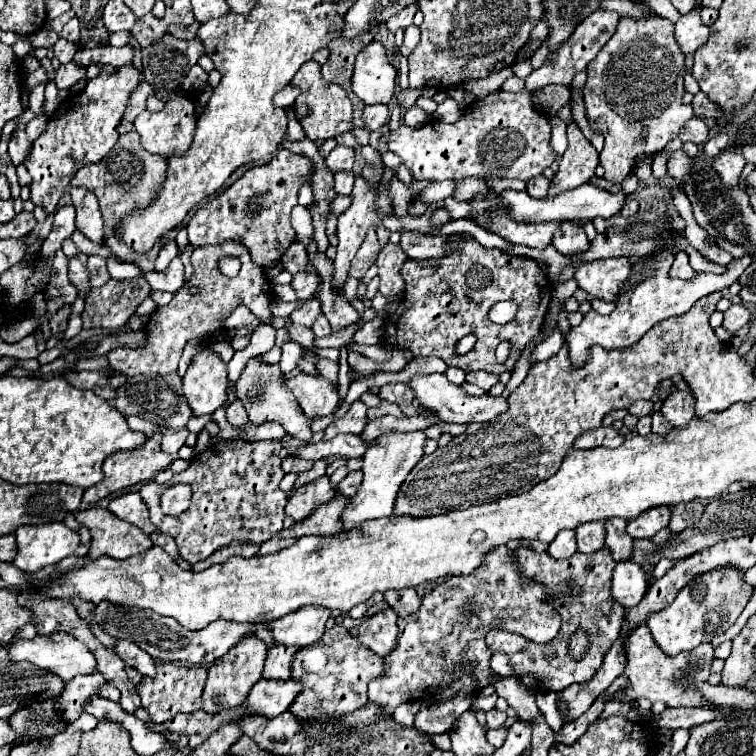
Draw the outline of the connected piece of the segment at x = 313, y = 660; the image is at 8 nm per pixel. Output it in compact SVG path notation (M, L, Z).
M333 625L317 643L307 645L293 655L291 677L293 681L301 683L301 691L297 695L297 701L293 701L287 711L301 721L317 719L333 723L337 719L343 719L347 713L367 705L367 683L381 675L383 667L383 657L367 651L367 647L361 647L361 643L357 643L357 637L351 635L349 629Z

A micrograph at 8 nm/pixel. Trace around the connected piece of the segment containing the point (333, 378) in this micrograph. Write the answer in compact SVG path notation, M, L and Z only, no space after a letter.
M319 359L317 361L317 369L319 369L319 373L325 377L325 379L329 379L331 383L337 383L337 363L335 361L329 361L329 359Z

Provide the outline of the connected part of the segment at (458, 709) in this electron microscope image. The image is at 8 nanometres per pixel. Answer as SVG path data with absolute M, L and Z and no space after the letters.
M455 695L447 701L435 701L435 705L421 705L419 713L415 715L415 727L425 733L447 733L455 719L465 713L475 695Z

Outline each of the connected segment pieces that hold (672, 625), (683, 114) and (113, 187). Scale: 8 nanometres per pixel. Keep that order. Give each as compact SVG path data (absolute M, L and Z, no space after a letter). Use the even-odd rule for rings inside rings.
M721 567L717 571L703 573L695 577L689 585L685 585L669 607L649 615L647 627L651 629L655 643L665 655L679 655L681 651L691 651L701 643L711 643L713 637L729 629L743 611L749 597L751 585L743 581L743 571Z
M653 15L649 19L629 19L621 17L619 27L611 41L599 51L599 55L587 65L587 83L583 89L583 99L587 105L587 119L595 133L605 137L601 151L601 167L605 169L605 179L613 185L619 185L633 169L633 163L639 155L659 153L667 141L675 139L687 119L693 117L691 105L683 105L681 97L685 75L685 59L677 47L673 35L673 23ZM647 127L647 139L641 139L641 129Z
M131 131L131 133L125 133L119 137L113 151L109 151L109 155L105 155L105 159L101 159L99 163L81 167L71 181L73 185L85 185L89 191L95 193L101 213L103 213L103 223L105 223L103 243L121 261L131 261L131 263L139 265L143 271L153 271L155 259L161 249L161 239L153 245L151 251L137 253L127 243L123 243L123 239L117 235L117 225L121 219L131 215L135 209L145 209L149 203L153 203L153 199L157 199L157 193L161 193L161 187L165 183L165 175L167 175L167 161L161 159L159 155L149 155L141 147L139 135L135 131Z

